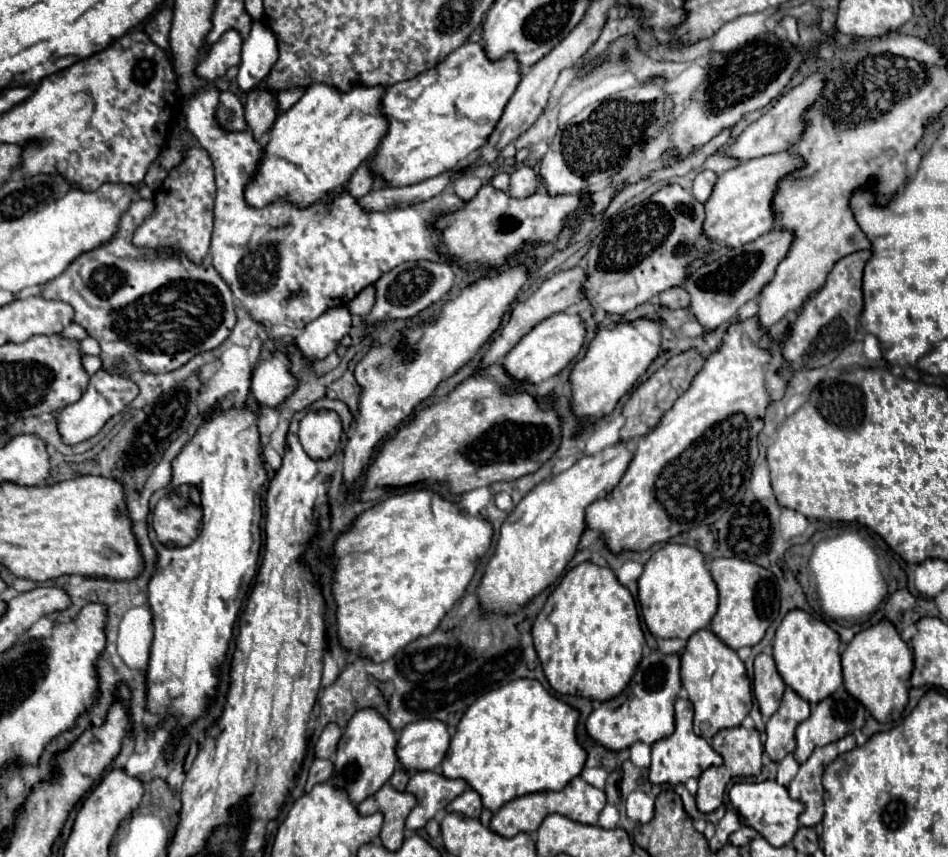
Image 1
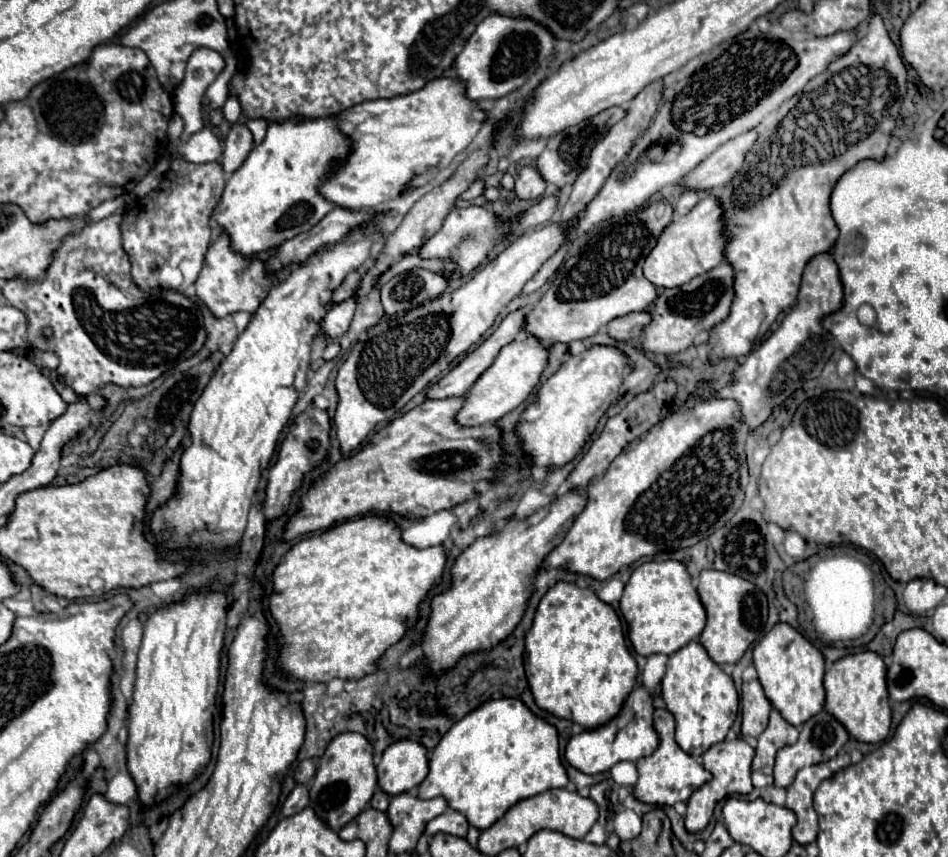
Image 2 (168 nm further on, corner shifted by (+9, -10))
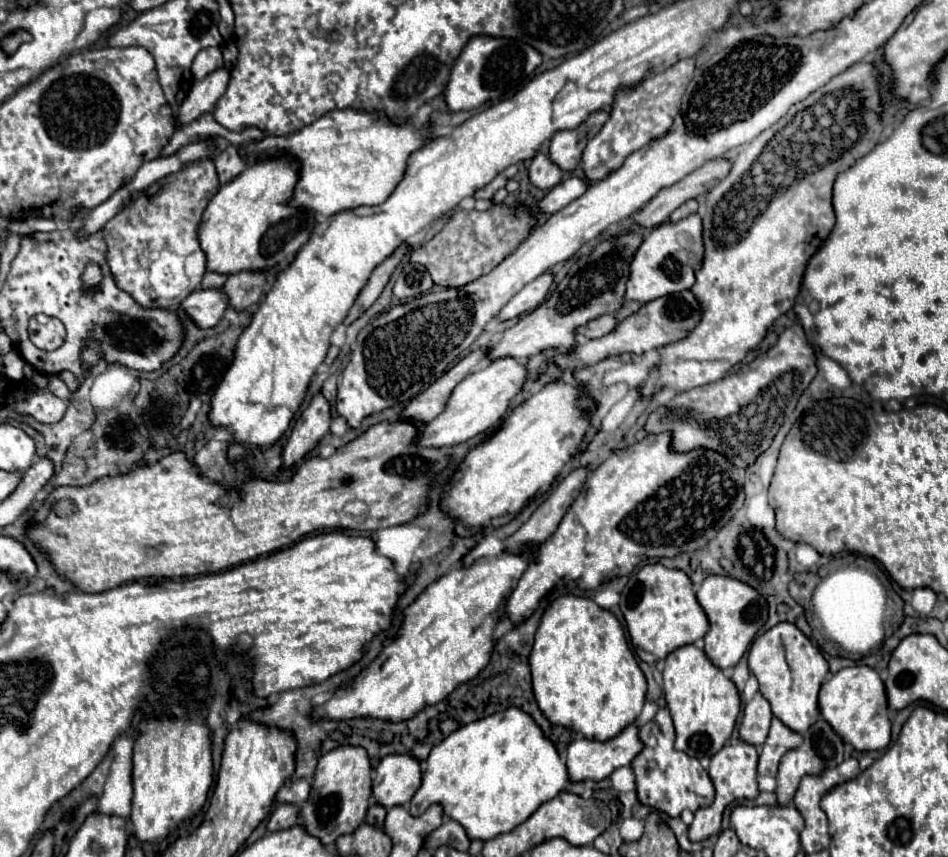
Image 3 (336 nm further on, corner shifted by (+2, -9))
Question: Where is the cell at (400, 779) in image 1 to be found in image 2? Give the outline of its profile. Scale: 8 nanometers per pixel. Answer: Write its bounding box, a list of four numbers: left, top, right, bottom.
[371,789,389,811]

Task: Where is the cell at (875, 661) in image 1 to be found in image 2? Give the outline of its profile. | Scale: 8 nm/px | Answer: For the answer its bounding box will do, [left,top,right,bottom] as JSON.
[825,651,891,743]

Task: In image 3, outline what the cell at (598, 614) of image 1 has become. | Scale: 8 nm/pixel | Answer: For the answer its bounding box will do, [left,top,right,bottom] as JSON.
[528,596,646,742]

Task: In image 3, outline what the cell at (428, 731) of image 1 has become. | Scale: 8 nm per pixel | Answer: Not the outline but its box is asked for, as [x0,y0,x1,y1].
[372,756,420,808]

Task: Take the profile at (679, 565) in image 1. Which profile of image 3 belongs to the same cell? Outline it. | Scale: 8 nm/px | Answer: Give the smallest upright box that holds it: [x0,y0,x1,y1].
[620,564,708,664]

